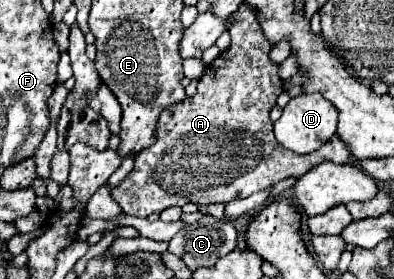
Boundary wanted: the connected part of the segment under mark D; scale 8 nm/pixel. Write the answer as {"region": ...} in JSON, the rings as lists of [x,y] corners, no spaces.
{"region":[[[300,94],[288,102],[280,120],[274,122],[274,134],[284,148],[296,154],[310,154],[334,136],[336,124],[338,124],[338,110],[334,110],[334,106],[326,98],[322,98],[322,94]]]}

